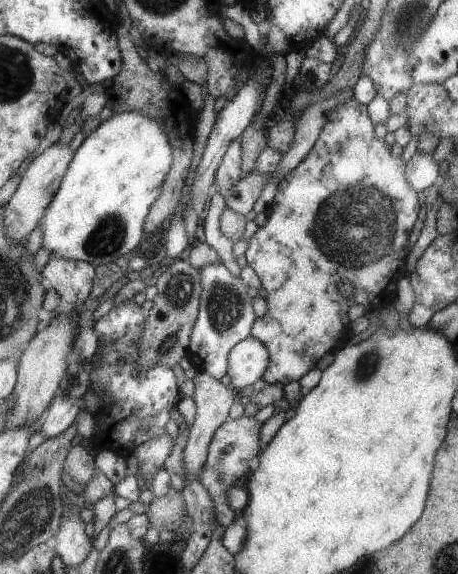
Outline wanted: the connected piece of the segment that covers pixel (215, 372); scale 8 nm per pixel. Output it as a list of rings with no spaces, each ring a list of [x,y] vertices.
[[[222,263],[202,267],[199,309],[187,346],[186,356],[197,372],[212,379],[220,379],[227,369],[227,355],[239,342],[249,337],[254,315],[250,309],[247,285],[238,276],[232,276]]]

